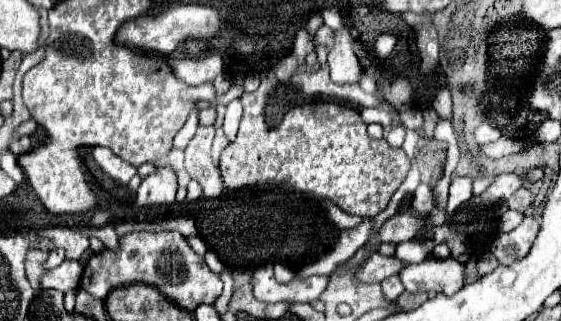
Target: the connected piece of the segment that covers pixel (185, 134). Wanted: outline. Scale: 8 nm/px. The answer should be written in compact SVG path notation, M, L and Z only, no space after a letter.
M194 109L188 116L188 119L183 128L176 134L173 145L178 149L185 149L187 143L193 138L197 126L199 125L198 118L199 109Z

